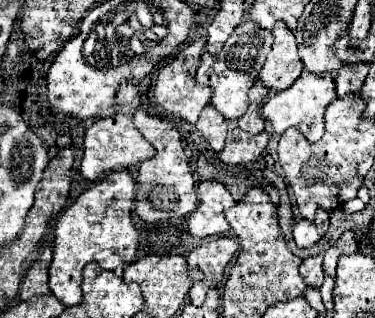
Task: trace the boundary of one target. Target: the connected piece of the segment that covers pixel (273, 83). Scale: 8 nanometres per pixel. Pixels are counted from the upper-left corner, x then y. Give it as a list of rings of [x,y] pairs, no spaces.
[[[276,22],[272,34],[274,34],[274,44],[266,58],[266,64],[260,70],[258,80],[266,88],[280,92],[290,88],[292,82],[302,74],[302,62],[298,58],[294,34],[288,30],[284,22]]]

